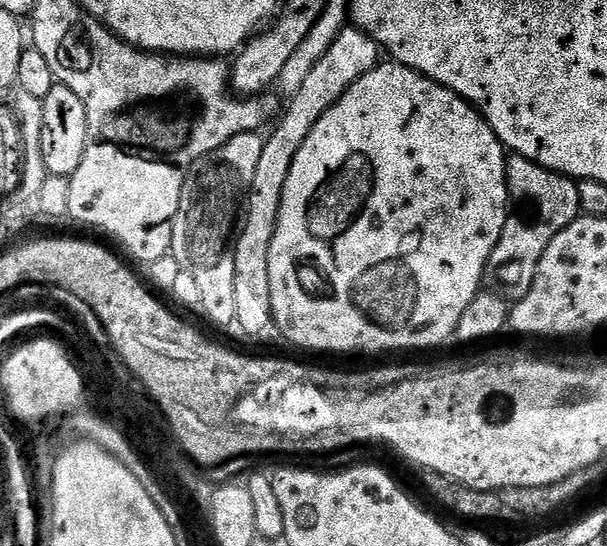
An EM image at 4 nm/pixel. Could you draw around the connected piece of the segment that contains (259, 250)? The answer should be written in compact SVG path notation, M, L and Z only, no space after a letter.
M346 26L325 56L310 70L302 89L287 102L288 109L280 124L273 129L272 136L269 134L265 138L258 169L254 169L254 181L248 194L248 214L244 216L242 237L238 237L238 253L235 254L234 294L238 305L236 323L248 335L260 335L274 323L270 305L270 241L274 241L282 205L282 189L286 189L290 165L294 165L298 149L302 149L306 137L310 137L320 118L348 92L354 81L373 71L381 59L382 48L379 43L359 27Z

